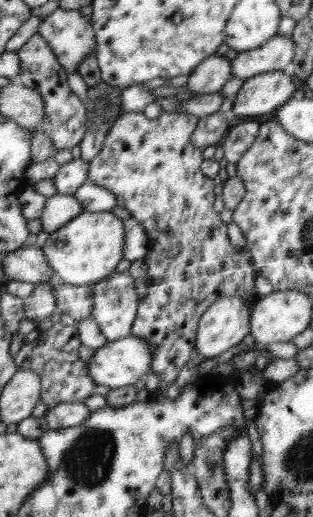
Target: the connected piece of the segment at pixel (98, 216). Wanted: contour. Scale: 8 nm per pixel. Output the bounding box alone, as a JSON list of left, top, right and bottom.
[41,211,125,285]

